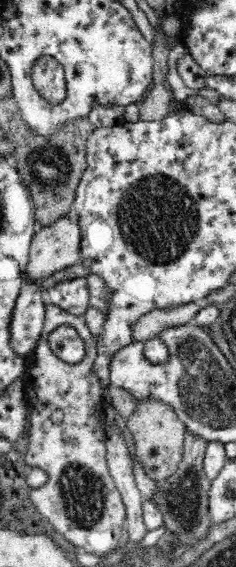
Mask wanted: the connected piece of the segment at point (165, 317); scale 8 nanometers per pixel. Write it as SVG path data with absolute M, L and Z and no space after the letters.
M188 302L177 307L172 306L165 309L154 308L154 310L140 316L130 327L132 341L148 342L150 337L158 334L164 328L181 326L188 322L194 324L194 326L206 328L207 324L198 324L198 320L194 318L200 309L201 303L195 302Z

